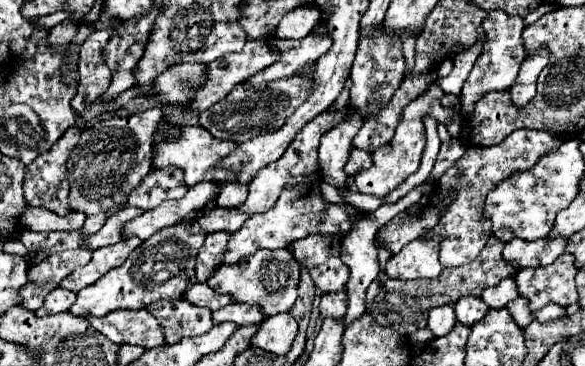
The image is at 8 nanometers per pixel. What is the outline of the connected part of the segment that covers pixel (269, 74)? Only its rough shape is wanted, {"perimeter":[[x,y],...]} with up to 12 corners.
{"perimeter":[[327,32],[301,40],[269,40],[281,50],[277,64],[253,84],[291,76],[333,46]]}

